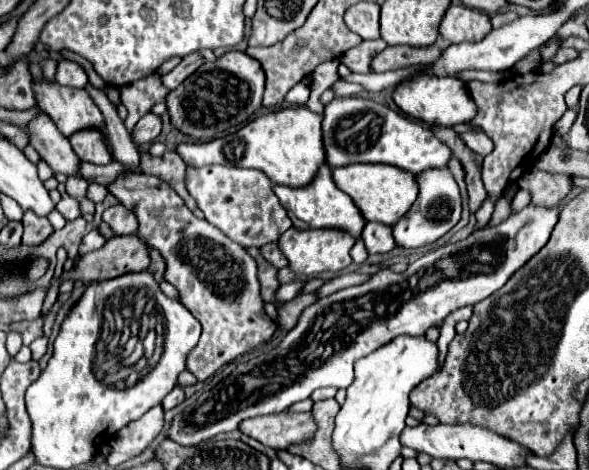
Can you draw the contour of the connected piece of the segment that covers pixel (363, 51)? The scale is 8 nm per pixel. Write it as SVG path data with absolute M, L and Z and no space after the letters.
M365 40L359 46L351 48L347 54L343 54L341 62L351 68L351 72L359 74L371 74L371 60L387 48L385 40Z

